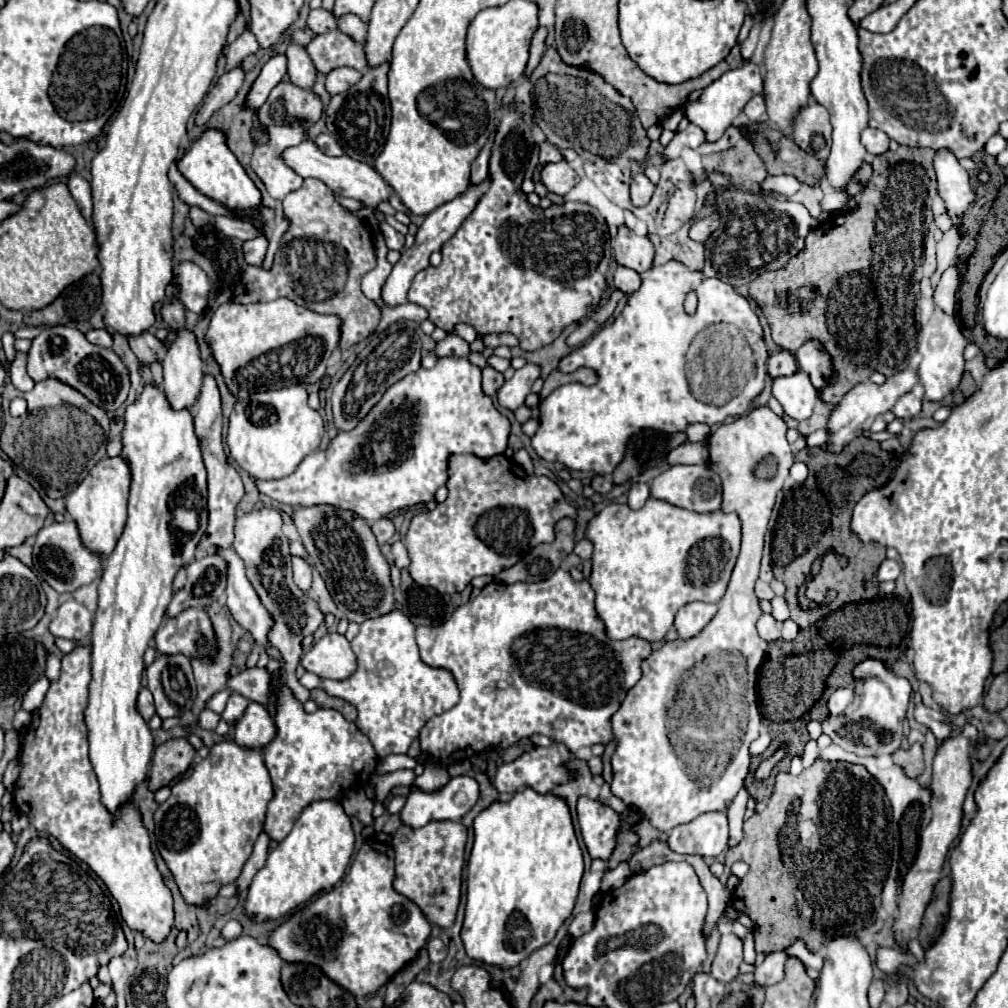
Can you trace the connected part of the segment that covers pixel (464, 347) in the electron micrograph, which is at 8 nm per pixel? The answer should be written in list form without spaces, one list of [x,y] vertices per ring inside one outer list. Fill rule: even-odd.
[[[448,335],[446,339],[436,343],[434,355],[436,357],[468,357],[470,355],[470,347],[462,337]]]

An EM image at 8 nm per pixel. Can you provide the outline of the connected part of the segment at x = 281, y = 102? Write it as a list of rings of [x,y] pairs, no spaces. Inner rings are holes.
[[[280,81],[268,101],[256,109],[258,121],[268,125],[302,125],[312,127],[322,115],[322,103],[312,91],[298,89],[292,83]]]

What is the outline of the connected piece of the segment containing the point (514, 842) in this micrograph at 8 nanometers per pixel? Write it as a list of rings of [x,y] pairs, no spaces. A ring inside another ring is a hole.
[[[526,787],[514,793],[510,801],[494,801],[474,819],[474,847],[468,859],[468,903],[462,927],[468,957],[486,965],[514,967],[534,949],[550,943],[558,927],[572,915],[582,873],[582,849],[564,797],[554,793],[540,795]]]

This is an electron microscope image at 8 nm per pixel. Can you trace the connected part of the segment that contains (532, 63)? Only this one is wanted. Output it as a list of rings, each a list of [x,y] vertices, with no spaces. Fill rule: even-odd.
[[[538,27],[536,35],[534,35],[534,39],[532,39],[532,47],[530,47],[530,61],[528,61],[528,67],[526,67],[526,73],[528,73],[528,75],[530,75],[532,69],[540,63],[542,53],[546,51],[544,39],[546,39],[546,29],[544,29],[544,27]]]

